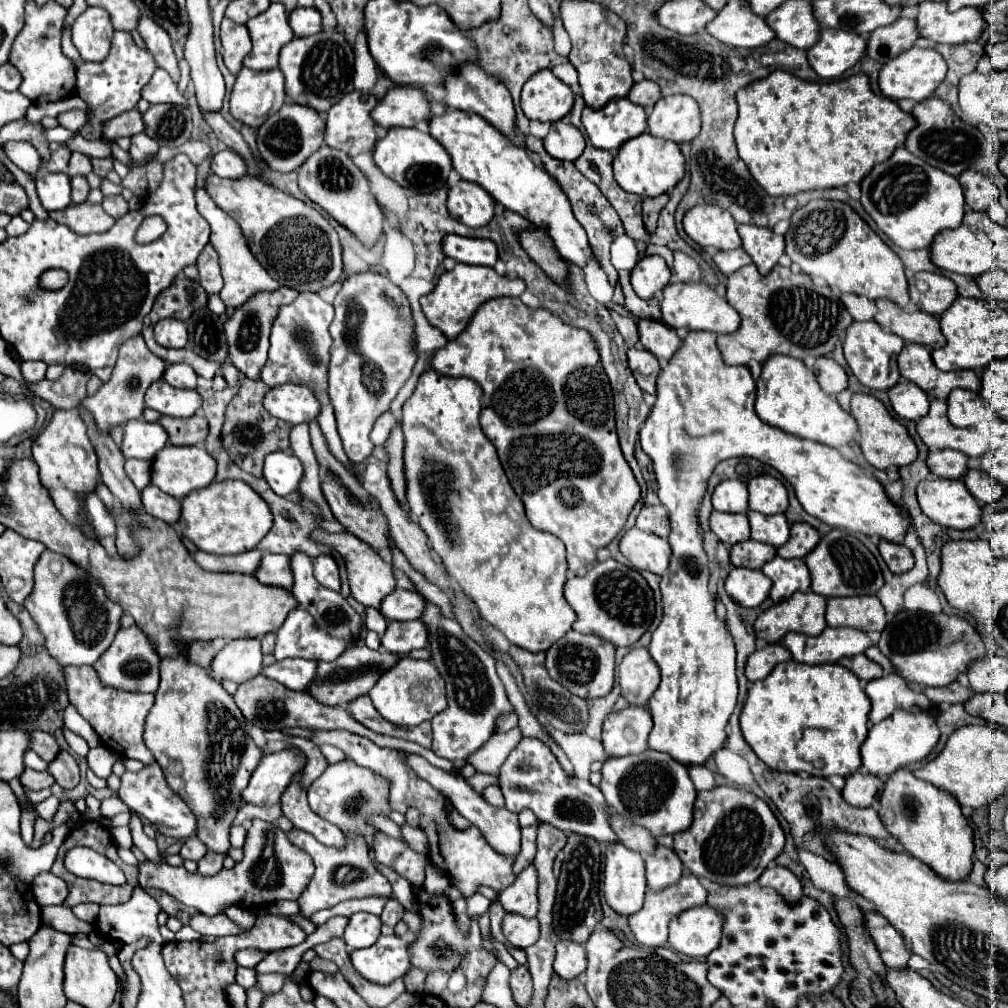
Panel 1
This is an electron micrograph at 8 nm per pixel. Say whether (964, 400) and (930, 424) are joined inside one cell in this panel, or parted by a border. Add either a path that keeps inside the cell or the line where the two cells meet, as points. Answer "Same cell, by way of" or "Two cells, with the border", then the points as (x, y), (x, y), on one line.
Two cells, with the border (946, 400), (946, 404), (948, 405), (947, 415), (949, 421), (955, 427), (959, 427)

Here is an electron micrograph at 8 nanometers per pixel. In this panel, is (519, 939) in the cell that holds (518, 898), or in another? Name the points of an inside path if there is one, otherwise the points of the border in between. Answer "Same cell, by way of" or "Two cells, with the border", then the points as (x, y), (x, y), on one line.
Two cells, with the border (507, 913), (519, 914), (522, 915), (524, 918), (536, 917)

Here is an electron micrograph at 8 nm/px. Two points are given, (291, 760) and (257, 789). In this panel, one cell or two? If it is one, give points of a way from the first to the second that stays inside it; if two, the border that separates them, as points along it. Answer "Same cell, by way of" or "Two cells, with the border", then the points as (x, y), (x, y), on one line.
Same cell, by way of (263, 788)

